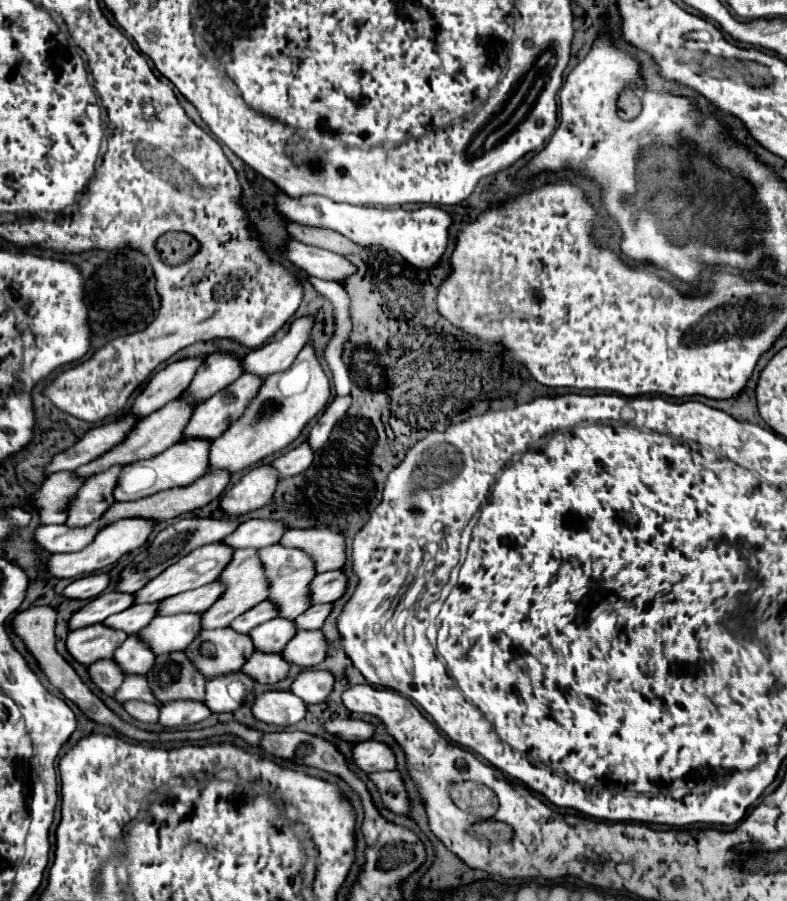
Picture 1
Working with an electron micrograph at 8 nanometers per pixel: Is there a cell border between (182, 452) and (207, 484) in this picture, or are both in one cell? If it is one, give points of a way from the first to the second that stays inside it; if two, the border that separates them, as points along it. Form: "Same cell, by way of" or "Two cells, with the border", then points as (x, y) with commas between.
Two cells, with the border (120, 502), (135, 501), (160, 491), (171, 489), (172, 487), (188, 486), (190, 483), (196, 482), (196, 479), (205, 475), (209, 470)

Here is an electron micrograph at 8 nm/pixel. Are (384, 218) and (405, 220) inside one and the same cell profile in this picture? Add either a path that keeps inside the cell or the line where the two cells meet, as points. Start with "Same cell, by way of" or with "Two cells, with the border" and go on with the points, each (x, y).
Same cell, by way of (406, 216)

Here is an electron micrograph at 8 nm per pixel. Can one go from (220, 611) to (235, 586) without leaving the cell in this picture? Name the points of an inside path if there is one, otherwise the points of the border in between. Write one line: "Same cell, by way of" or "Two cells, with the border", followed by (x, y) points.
Same cell, by way of (231, 600)

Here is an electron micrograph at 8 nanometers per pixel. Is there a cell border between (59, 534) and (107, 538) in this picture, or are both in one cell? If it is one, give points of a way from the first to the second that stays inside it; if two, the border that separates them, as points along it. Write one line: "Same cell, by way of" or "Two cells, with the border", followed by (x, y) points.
Two cells, with the border (52, 554), (73, 553), (84, 550), (84, 547), (90, 545), (96, 538), (96, 535), (104, 527), (107, 527), (107, 524)

